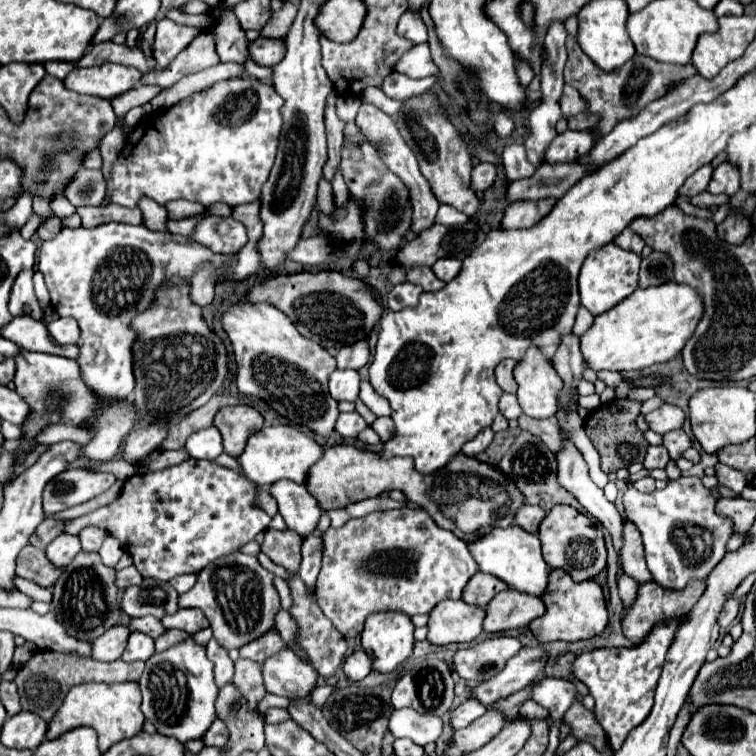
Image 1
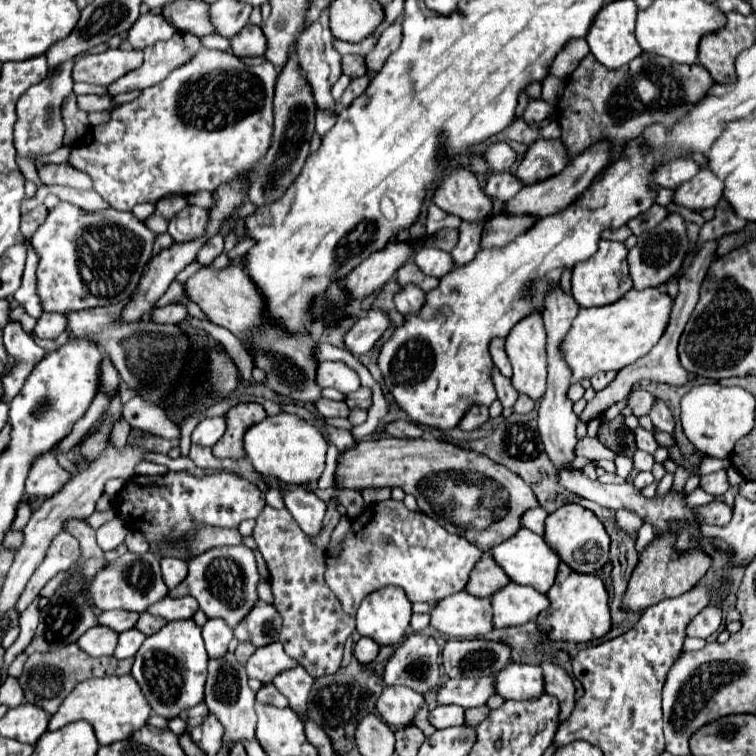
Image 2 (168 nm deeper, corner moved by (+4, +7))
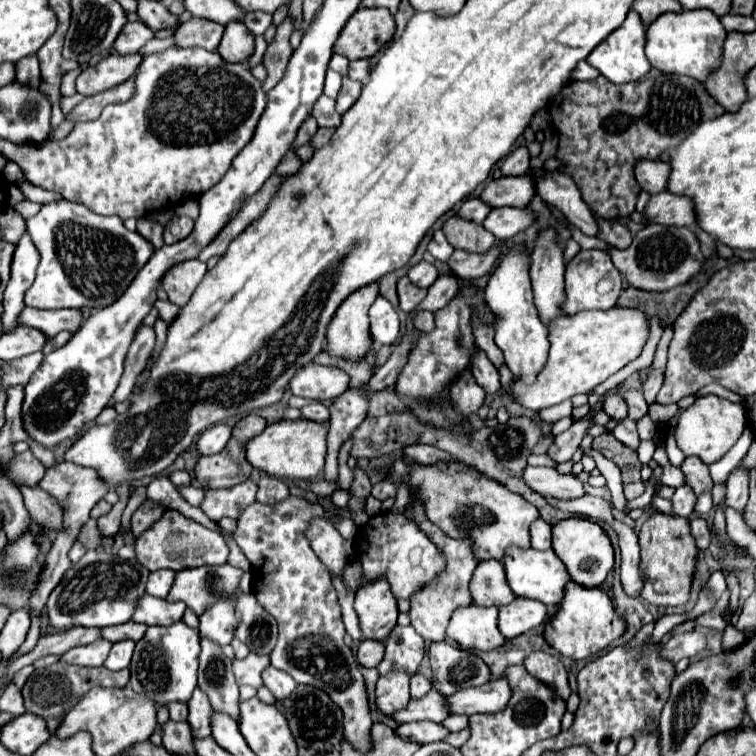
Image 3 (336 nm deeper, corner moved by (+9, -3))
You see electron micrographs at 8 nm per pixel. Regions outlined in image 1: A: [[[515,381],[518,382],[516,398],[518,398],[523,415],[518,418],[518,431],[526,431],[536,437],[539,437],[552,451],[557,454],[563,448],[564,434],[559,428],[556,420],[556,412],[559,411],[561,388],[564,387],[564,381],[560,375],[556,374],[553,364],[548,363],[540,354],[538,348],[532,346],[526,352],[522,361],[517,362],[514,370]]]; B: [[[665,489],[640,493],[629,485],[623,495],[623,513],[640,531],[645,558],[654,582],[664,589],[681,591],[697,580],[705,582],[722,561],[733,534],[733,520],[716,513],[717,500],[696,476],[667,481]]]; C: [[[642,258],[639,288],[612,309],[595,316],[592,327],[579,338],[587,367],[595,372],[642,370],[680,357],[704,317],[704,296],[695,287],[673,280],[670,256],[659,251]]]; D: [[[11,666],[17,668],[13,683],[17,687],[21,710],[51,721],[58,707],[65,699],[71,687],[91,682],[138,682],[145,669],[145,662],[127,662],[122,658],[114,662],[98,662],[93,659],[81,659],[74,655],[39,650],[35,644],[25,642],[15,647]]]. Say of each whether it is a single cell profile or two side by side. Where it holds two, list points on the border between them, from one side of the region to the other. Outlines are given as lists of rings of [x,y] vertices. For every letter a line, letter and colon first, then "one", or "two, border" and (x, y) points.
A: two, border (523, 414), (525, 413), (537, 419), (549, 416), (554, 417)
B: one
C: two, border (672, 280), (670, 279), (658, 285), (639, 288)
D: two, border (37, 648), (28, 659), (18, 669)

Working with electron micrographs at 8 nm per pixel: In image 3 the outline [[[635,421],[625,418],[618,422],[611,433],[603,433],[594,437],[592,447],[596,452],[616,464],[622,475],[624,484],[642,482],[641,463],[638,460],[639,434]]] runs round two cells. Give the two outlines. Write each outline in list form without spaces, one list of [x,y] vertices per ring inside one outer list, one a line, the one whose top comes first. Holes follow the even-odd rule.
[[[625,418],[618,422],[617,426],[613,428],[612,432],[613,436],[622,442],[624,446],[631,448],[631,450],[638,450],[639,442],[639,434],[637,434],[637,427],[635,421],[630,420],[630,418]]]
[[[603,433],[594,437],[592,447],[619,467],[624,484],[642,482],[640,475],[642,465],[637,458],[637,451],[624,446],[613,433]]]

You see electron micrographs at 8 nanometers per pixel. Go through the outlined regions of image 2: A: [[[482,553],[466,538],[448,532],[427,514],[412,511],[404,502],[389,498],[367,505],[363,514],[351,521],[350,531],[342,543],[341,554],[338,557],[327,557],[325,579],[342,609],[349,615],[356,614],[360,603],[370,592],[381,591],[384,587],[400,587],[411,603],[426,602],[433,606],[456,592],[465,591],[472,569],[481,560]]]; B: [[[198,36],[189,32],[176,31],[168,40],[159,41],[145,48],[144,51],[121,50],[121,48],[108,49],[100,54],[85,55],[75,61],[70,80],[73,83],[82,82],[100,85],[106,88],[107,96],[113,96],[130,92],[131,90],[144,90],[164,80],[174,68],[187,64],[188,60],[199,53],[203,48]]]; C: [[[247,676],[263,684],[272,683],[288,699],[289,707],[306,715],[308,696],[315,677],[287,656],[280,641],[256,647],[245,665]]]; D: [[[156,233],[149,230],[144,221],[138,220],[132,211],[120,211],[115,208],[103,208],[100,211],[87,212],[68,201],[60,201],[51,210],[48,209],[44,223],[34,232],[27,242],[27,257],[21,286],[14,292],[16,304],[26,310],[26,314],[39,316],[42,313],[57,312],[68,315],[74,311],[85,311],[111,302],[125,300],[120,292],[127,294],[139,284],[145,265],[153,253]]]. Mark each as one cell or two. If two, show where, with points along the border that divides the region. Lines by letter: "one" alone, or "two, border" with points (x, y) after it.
A: one
B: two, border (143, 51), (141, 64), (105, 87)
C: two, border (297, 665), (289, 670), (281, 671), (271, 682)
D: two, border (28, 242), (38, 257), (35, 272), (35, 293), (43, 312)

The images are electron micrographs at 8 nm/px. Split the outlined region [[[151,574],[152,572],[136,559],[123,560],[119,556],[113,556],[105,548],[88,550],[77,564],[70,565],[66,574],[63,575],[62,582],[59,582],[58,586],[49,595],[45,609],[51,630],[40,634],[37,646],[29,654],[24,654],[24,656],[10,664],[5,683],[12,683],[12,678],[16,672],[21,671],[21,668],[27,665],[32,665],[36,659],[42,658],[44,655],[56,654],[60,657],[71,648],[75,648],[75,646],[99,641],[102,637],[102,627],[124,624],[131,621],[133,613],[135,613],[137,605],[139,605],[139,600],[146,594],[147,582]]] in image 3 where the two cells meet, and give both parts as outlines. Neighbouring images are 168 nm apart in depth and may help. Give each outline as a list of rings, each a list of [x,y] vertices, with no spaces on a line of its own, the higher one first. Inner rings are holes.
[[[105,548],[88,550],[77,564],[70,565],[62,582],[49,595],[45,609],[51,630],[73,626],[106,627],[131,621],[139,600],[146,594],[151,574],[136,559],[123,560]]]
[[[73,626],[59,631],[44,632],[40,634],[35,649],[10,664],[5,683],[12,683],[12,678],[16,672],[21,671],[21,668],[27,665],[32,665],[36,659],[42,658],[44,655],[56,654],[60,657],[75,646],[99,641],[101,637],[102,627]]]

